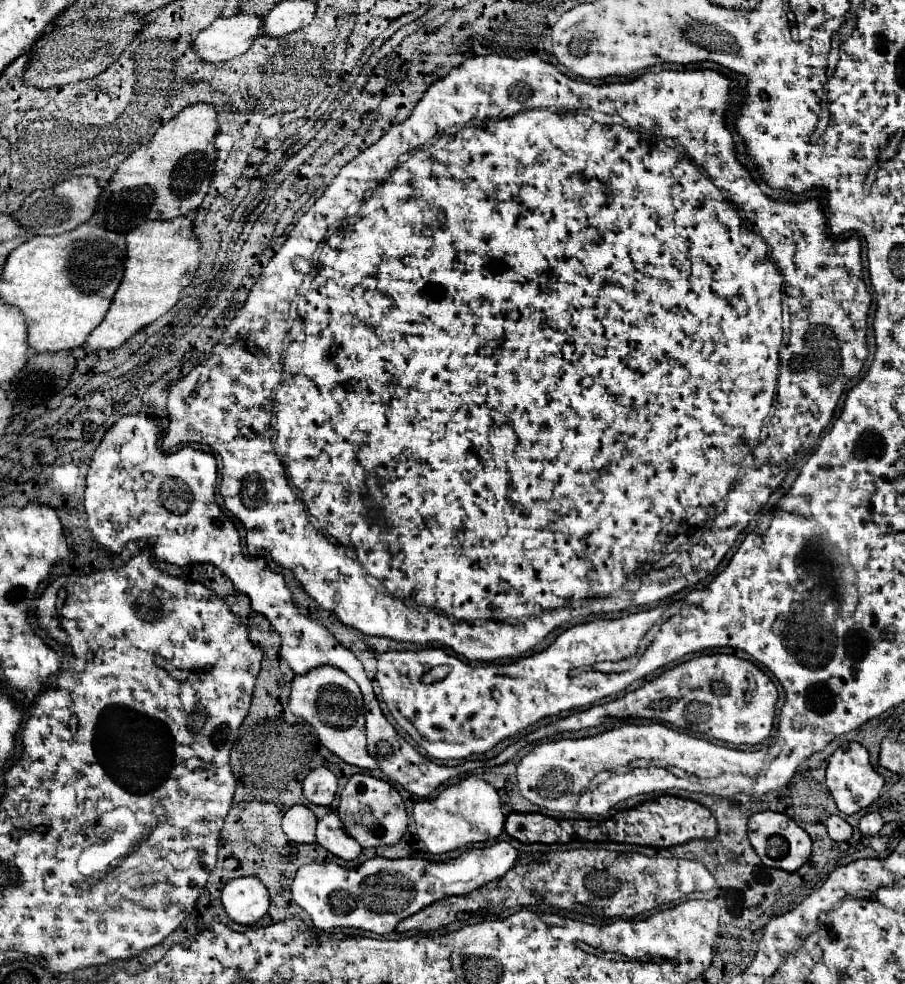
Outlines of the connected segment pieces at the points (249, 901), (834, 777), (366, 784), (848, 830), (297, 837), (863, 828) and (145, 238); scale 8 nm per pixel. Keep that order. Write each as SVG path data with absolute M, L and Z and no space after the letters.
M239 877L225 885L223 907L241 925L255 925L269 909L267 887L257 877Z
M847 743L847 745L839 747L829 759L825 777L827 777L825 785L831 791L837 809L845 815L851 815L851 813L857 813L859 809L869 807L879 797L883 783L885 783L883 777L879 773L875 773L875 769L869 765L869 753L859 743Z
M369 773L353 775L345 789L341 791L341 801L337 809L343 825L347 827L349 835L361 847L379 847L379 845L395 845L405 829L407 829L407 811L403 805L401 795L393 785L383 779L377 779Z
M831 815L827 819L827 829L829 829L829 837L833 841L837 841L837 843L847 841L851 837L851 833L853 833L853 827L847 821L843 821L841 817L837 817L837 815Z
M293 805L283 817L283 831L295 843L315 843L317 817L305 805Z
M867 813L859 821L859 831L863 835L875 835L881 831L881 827L883 827L883 817L879 813Z
M175 217L173 221L147 221L127 233L127 261L125 275L117 295L107 311L105 321L89 335L83 345L87 351L115 349L137 331L165 315L177 301L181 291L193 281L199 267L201 245L193 233L189 217Z

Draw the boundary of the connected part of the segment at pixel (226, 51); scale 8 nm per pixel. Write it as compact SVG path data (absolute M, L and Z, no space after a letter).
M237 13L237 15L229 15L229 17L219 17L205 31L201 31L201 35L195 41L195 53L203 61L209 61L209 63L229 61L229 59L239 57L245 51L249 51L249 47L261 33L263 33L263 19L259 15Z

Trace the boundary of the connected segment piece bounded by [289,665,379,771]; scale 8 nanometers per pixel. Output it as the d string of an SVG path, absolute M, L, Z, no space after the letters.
M323 665L317 667L305 675L295 675L291 683L291 697L289 697L289 709L303 717L309 725L315 727L319 741L333 751L337 757L341 757L345 763L355 765L365 771L379 769L377 761L367 753L367 741L365 741L365 711L363 711L363 695L357 683L345 675L341 669Z

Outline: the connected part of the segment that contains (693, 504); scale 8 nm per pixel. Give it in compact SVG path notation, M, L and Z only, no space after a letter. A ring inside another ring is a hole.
M479 55L479 57L467 59L467 61L461 63L459 67L451 69L449 75L445 75L445 77L439 79L439 81L435 81L435 83L425 91L423 99L417 103L417 107L413 109L413 113L411 113L403 123L393 125L375 145L371 145L371 147L365 149L359 157L355 157L351 163L347 163L347 165L339 171L339 175L333 179L333 183L327 187L327 191L315 201L315 205L313 205L305 215L301 215L299 223L293 227L293 231L289 233L287 241L281 245L281 249L275 253L275 257L269 261L269 265L263 269L261 277L259 277L257 283L253 285L253 289L251 289L251 293L249 293L249 297L247 297L247 303L237 311L237 315L235 315L235 319L231 321L231 325L223 331L223 337L221 337L221 341L219 341L219 345L211 351L211 355L209 355L203 363L199 363L197 367L193 367L189 375L181 377L179 381L175 381L175 383L171 385L171 389L169 389L169 399L167 399L169 427L167 427L167 433L165 433L163 441L161 441L161 447L163 447L165 451L169 451L169 449L173 449L173 447L177 447L177 445L181 445L181 443L201 443L201 445L209 445L209 447L221 457L223 469L221 469L219 493L223 495L225 507L245 525L245 531L247 531L247 533L245 533L247 551L249 551L251 555L259 555L259 553L267 551L277 565L287 567L287 569L291 569L291 571L295 573L297 581L303 585L303 589L307 591L309 597L313 597L323 609L335 613L345 625L355 627L355 629L363 631L365 635L379 635L379 637L389 637L389 639L395 639L395 641L419 643L420 646L428 646L434 642L438 642L447 645L447 647L451 647L459 657L470 662L495 661L495 659L503 659L503 657L513 657L513 659L515 659L515 657L521 657L525 651L533 649L537 643L541 643L541 641L547 637L547 633L553 631L553 629L561 623L561 619L557 617L557 613L545 613L543 617L533 617L533 619L529 619L529 623L519 623L519 625L497 622L509 619L509 615L513 615L513 619L519 619L519 617L525 617L525 615L531 617L531 615L539 615L541 611L553 611L553 609L559 609L559 607L567 607L571 615L576 615L576 619L584 618L587 617L584 615L591 615L591 613L613 613L613 611L623 611L623 609L633 607L633 605L637 605L637 607L639 607L639 605L651 605L651 603L655 603L655 601L659 601L659 599L665 599L665 597L673 595L673 593L683 591L685 587L697 585L701 579L705 579L707 575L711 575L711 573L717 569L717 565L721 563L721 559L727 555L727 551L729 551L731 545L735 543L737 535L745 529L745 525L755 517L755 513L765 505L772 492L785 478L786 472L775 472L775 467L781 467L781 465L785 463L787 465L793 464L795 463L795 458L801 456L804 450L807 448L811 448L811 450L816 448L817 440L819 440L821 436L821 431L823 431L823 429L827 427L827 423L831 421L833 411L835 411L835 407L837 407L837 401L839 401L839 397L841 397L845 385L847 385L853 377L859 375L859 371L861 371L861 367L863 367L863 363L865 363L865 359L867 359L867 355L869 355L867 341L865 341L865 331L867 331L867 311L869 311L869 305L871 305L871 295L869 295L869 291L867 291L867 287L865 287L865 283L863 283L863 275L861 275L861 243L859 243L859 239L857 239L857 237L849 237L849 239L845 239L845 241L837 241L837 243L835 243L835 241L827 235L827 231L825 231L825 229L827 229L827 227L825 227L825 215L823 215L823 211L819 209L817 199L807 199L807 201L801 201L801 203L779 203L779 201L773 201L773 199L769 199L769 197L765 197L765 195L761 193L759 185L751 179L751 173L749 173L745 167L739 165L739 161L737 161L737 157L735 157L733 135L731 135L731 131L725 127L725 121L723 121L723 113L725 113L725 109L727 109L727 101L731 101L731 89L733 89L733 87L735 87L735 83L733 83L731 79L727 79L727 77L723 77L721 73L711 71L711 69L643 73L643 75L639 75L637 79L627 81L625 85L623 85L623 83L591 85L591 83L585 83L585 81L577 81L577 79L567 77L567 75L561 73L555 65L545 63L545 61L539 59L537 55L525 55L525 57L521 57L521 59L503 57L503 55ZM555 109L559 109L559 111L587 111L587 109L593 109L593 111L601 111L601 113L609 113L609 115L617 113L619 117L623 117L623 121L625 121L629 127L633 127L633 129L643 129L643 131L631 131L631 129L627 129L628 127L623 125L603 125L603 123L593 121L593 119L591 119L589 115L585 115L585 113L553 113L558 112L554 111ZM473 119L479 119L481 123L479 123L479 125L465 127L465 125L471 123ZM664 137L677 141L677 143L685 149L685 153L687 153L701 169L705 169L707 172L705 174L701 173L699 167L697 167L691 159L687 159L685 155L681 155L677 149L669 147L669 145L665 143ZM781 307L783 320L782 329ZM739 473L743 473L743 475L741 479L735 482ZM725 495L727 495L726 499L728 499L727 503L725 503L725 509L723 509L721 515L717 515L713 527L711 527L709 531L705 531L703 535L699 535L699 537L695 537L695 539L689 539L689 537L691 537L693 533L697 533L709 519L715 517L715 507L717 507L717 503L719 503ZM307 512L313 519L314 527L311 525L311 521L309 521ZM321 527L323 527L325 532L331 535L333 539L337 539L341 545L351 545L351 547L355 549L357 561L363 565L365 571L363 571L363 569L357 569L355 563L349 563L349 557L343 557L343 547L331 543L327 537L323 537L323 535L319 533L319 529L322 530ZM671 551L673 551L673 553L677 551L677 553L671 555L669 559L665 559L663 563L659 563L657 567L651 566L655 565L655 563L661 559L661 555L667 555L667 553L671 553ZM401 599L413 599L417 605L423 605L423 607L429 607L429 609L420 612L417 608L407 606ZM445 613L447 613L447 615L453 615L453 617L459 619L461 623L451 623Z

